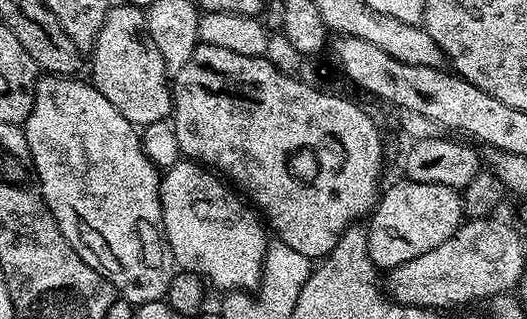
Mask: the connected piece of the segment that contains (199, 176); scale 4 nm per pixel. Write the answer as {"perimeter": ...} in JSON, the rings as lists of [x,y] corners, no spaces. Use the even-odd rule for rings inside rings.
{"perimeter":[[[179,161],[165,168],[162,175],[162,188],[158,194],[162,202],[164,233],[172,249],[174,262],[181,270],[202,276],[213,290],[214,287],[218,290],[218,293],[253,292],[262,281],[268,231],[259,212],[245,198],[239,197],[233,190],[230,192],[229,189],[231,190],[213,170],[203,167],[200,163]]]}

